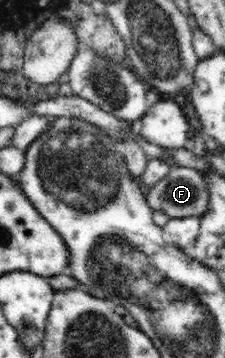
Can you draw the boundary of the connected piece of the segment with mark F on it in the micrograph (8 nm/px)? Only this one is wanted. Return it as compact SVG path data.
M172 167L144 193L153 211L162 210L170 218L202 216L209 197L202 173L190 167Z

